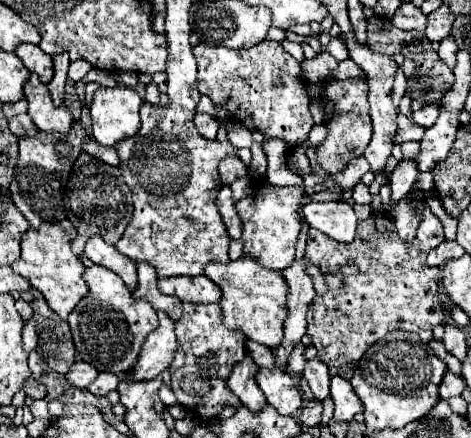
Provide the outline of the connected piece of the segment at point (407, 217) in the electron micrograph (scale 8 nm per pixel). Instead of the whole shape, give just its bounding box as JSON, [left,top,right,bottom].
[389,200,419,242]

